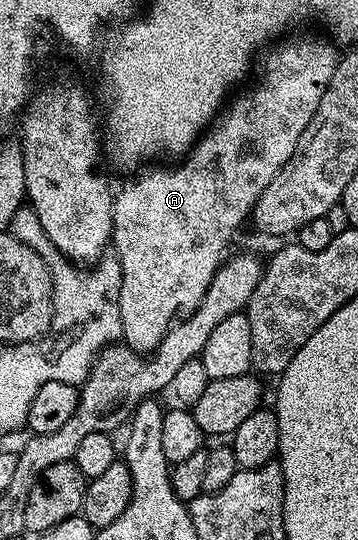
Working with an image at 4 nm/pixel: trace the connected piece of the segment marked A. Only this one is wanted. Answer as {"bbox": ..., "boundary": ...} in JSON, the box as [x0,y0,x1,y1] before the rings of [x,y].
{"bbox":[113,36,340,352],"boundary":[[[299,36],[296,40],[282,40],[263,60],[263,85],[253,89],[251,96],[236,95],[226,105],[222,119],[212,123],[195,141],[195,147],[176,163],[180,163],[176,168],[140,171],[139,180],[129,181],[120,192],[118,189],[114,193],[113,244],[119,247],[117,255],[123,275],[119,291],[119,331],[122,343],[134,352],[154,352],[181,314],[194,312],[201,298],[205,298],[215,271],[228,255],[231,239],[243,223],[248,223],[251,209],[257,198],[261,198],[265,186],[269,186],[285,162],[293,158],[301,134],[305,134],[313,114],[317,114],[317,106],[339,65],[340,53],[335,53],[336,45],[330,39],[306,40]]]}

